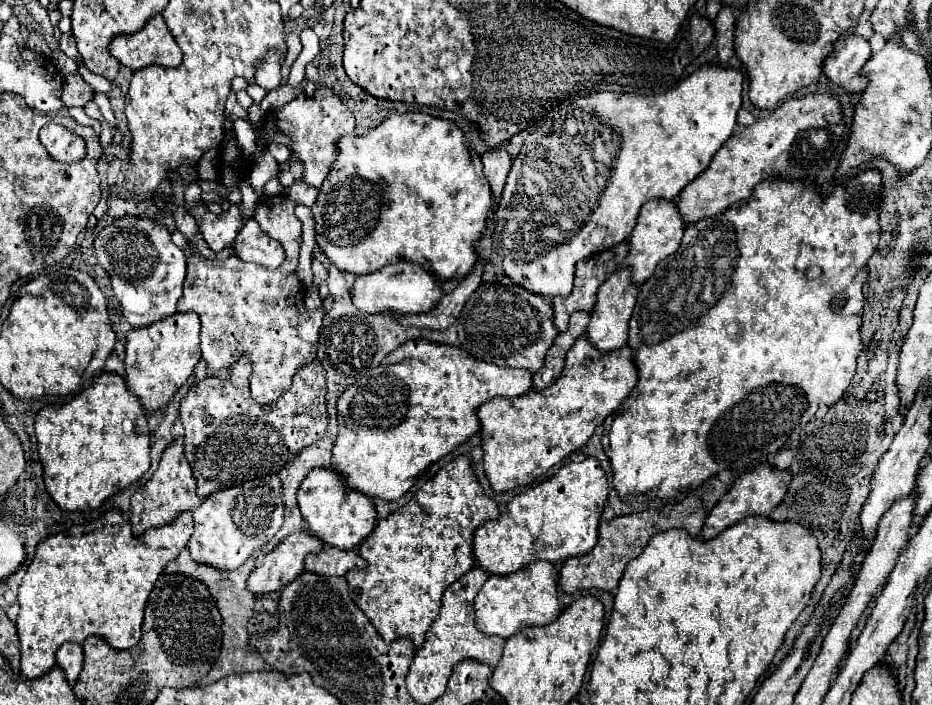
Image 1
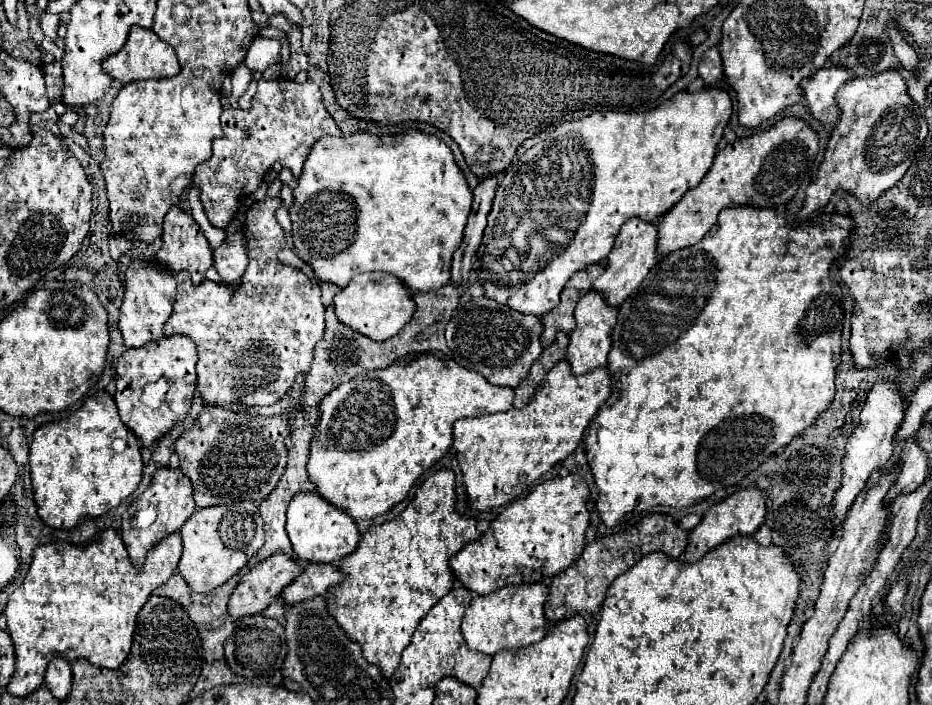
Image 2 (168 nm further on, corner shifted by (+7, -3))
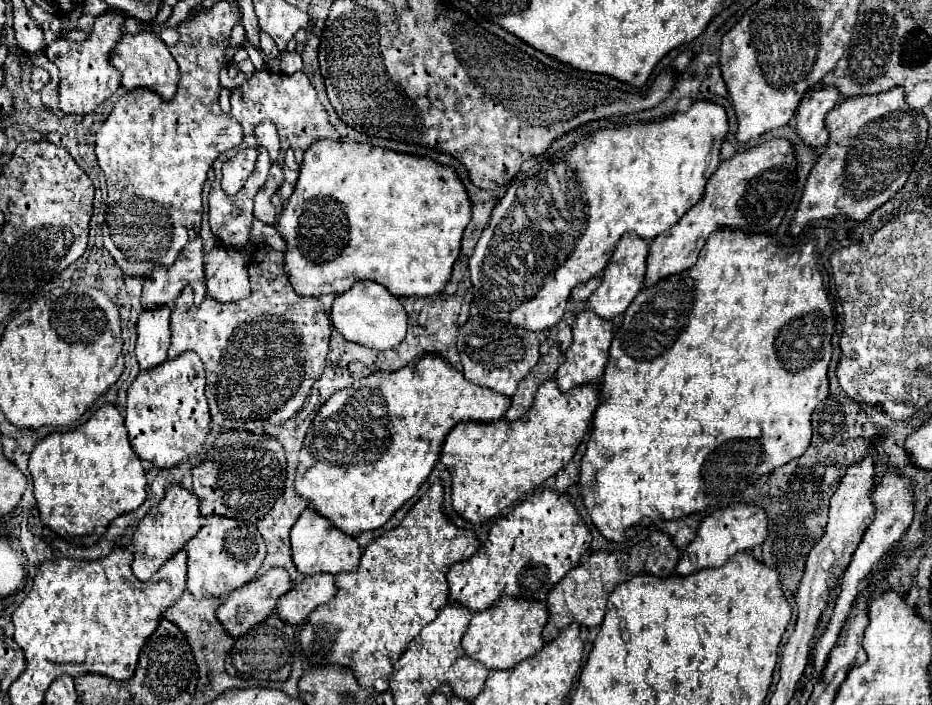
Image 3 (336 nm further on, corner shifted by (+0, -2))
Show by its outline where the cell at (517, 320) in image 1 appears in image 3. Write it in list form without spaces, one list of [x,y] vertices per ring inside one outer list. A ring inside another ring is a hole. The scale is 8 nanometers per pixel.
[[[472,316],[464,326],[458,328],[458,354],[462,372],[478,386],[492,388],[500,394],[512,396],[518,382],[536,366],[540,358],[540,344],[546,340],[546,332],[524,330],[514,324],[488,322],[484,316]]]

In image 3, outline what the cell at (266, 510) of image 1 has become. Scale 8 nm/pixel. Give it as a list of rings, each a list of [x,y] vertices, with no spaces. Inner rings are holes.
[[[208,516],[198,534],[184,546],[188,552],[188,592],[194,598],[228,596],[242,584],[256,578],[256,572],[266,556],[266,544],[258,528],[240,518]]]

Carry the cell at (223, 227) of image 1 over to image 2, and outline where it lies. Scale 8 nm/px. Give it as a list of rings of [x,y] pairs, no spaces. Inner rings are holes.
[[[173,207],[167,217],[165,217],[165,225],[163,225],[163,247],[155,253],[153,263],[157,267],[167,269],[169,273],[179,273],[179,271],[187,271],[191,275],[193,285],[203,283],[205,279],[205,271],[213,265],[213,251],[201,231],[201,227],[193,221],[191,215],[183,213],[179,207]]]

